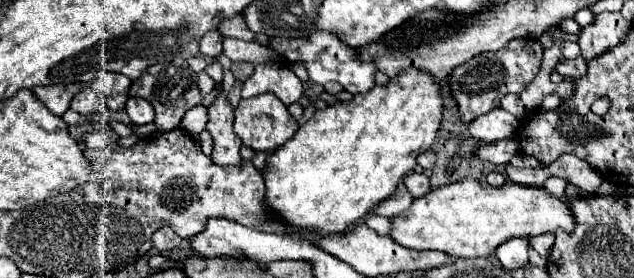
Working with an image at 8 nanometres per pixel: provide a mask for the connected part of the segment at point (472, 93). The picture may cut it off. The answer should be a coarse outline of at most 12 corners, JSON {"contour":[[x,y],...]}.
{"contour":[[537,39],[511,41],[455,67],[461,119],[521,95],[539,73]]}

